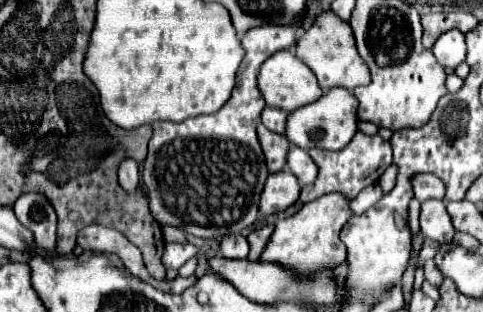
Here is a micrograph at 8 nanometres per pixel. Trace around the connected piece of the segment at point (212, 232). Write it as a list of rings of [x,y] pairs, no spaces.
[[[261,26],[249,30],[241,38],[245,56],[237,70],[237,84],[233,88],[231,100],[221,110],[217,110],[217,114],[195,116],[181,124],[153,122],[153,138],[149,140],[149,154],[143,166],[141,180],[147,192],[149,210],[161,226],[173,224],[183,228],[191,236],[219,240],[225,234],[235,234],[255,224],[259,194],[263,190],[265,178],[269,176],[255,132],[259,116],[265,108],[265,100],[261,98],[261,92],[257,88],[257,72],[271,54],[275,54],[277,50],[285,50],[289,48],[289,44],[295,42],[295,30],[297,28],[293,26]]]

